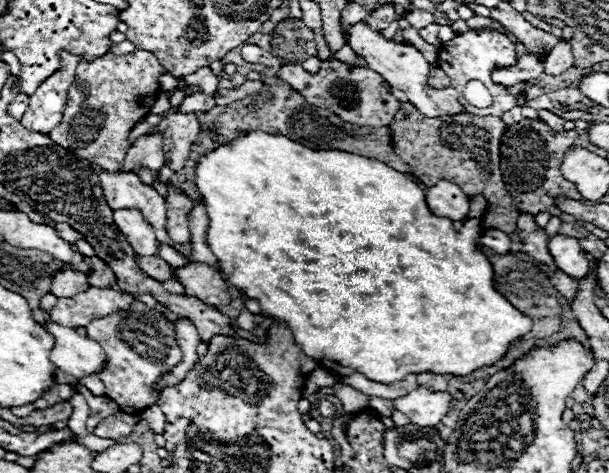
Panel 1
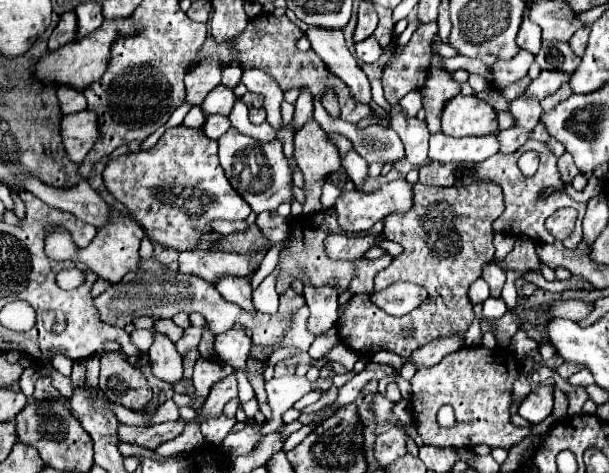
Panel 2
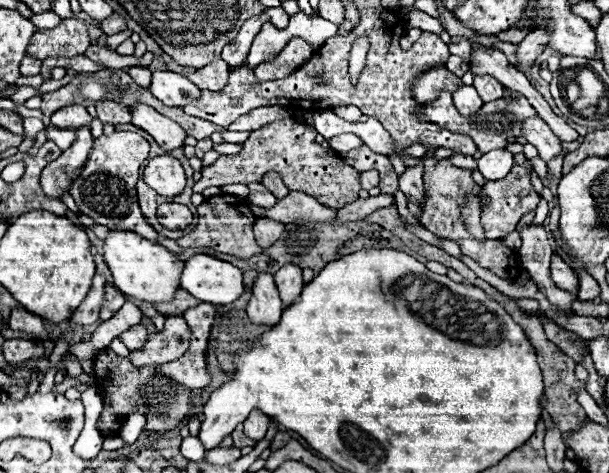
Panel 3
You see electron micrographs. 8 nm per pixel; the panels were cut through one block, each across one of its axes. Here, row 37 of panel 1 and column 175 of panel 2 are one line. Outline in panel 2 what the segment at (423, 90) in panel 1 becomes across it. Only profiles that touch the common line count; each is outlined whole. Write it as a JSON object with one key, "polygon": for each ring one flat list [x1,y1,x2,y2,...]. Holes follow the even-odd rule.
{"polygon":[[156,332,154,342,148,350,152,374,160,380,176,384,182,378,182,358,176,352,176,346,166,338,166,334]]}

